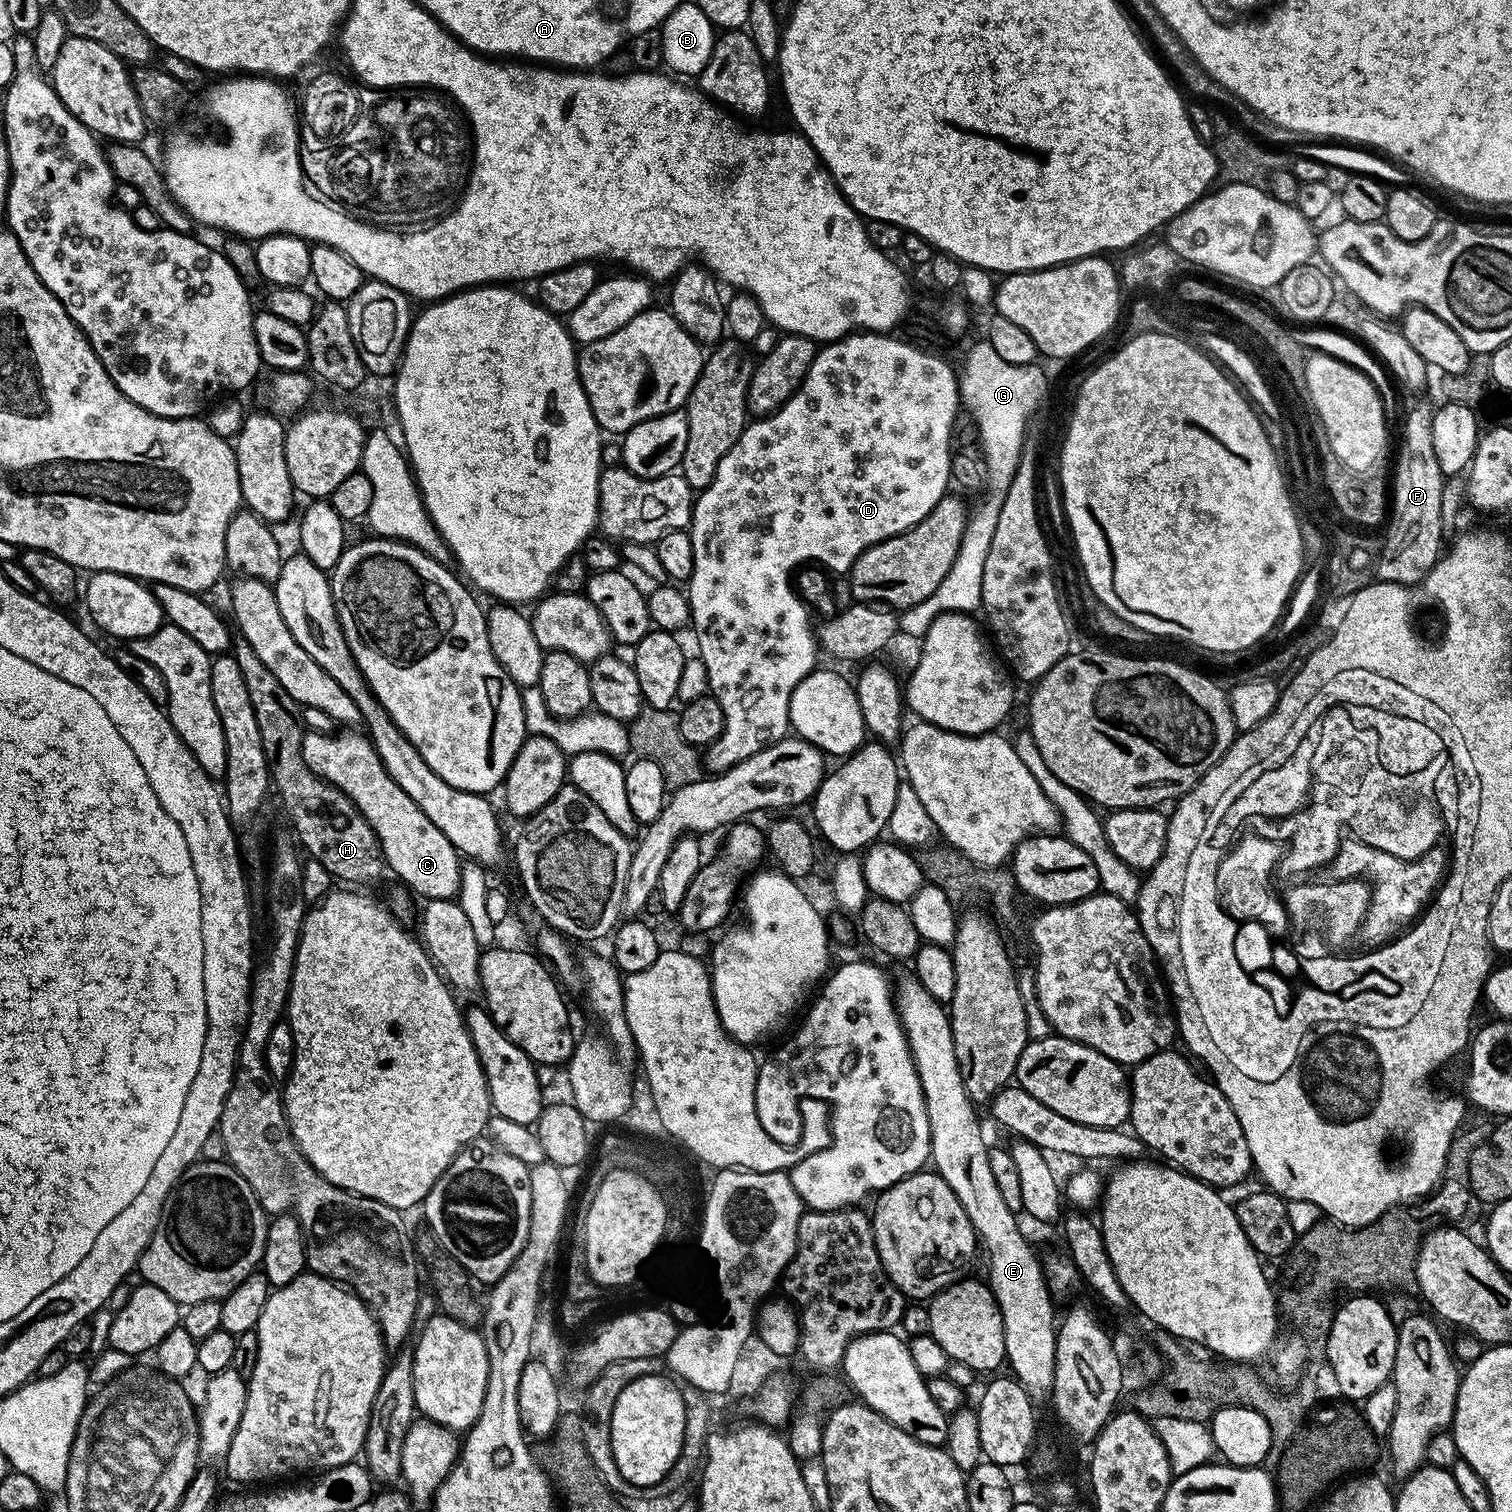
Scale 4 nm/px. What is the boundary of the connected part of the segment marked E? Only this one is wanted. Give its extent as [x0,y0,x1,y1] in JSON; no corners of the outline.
[894,974,1058,1397]

